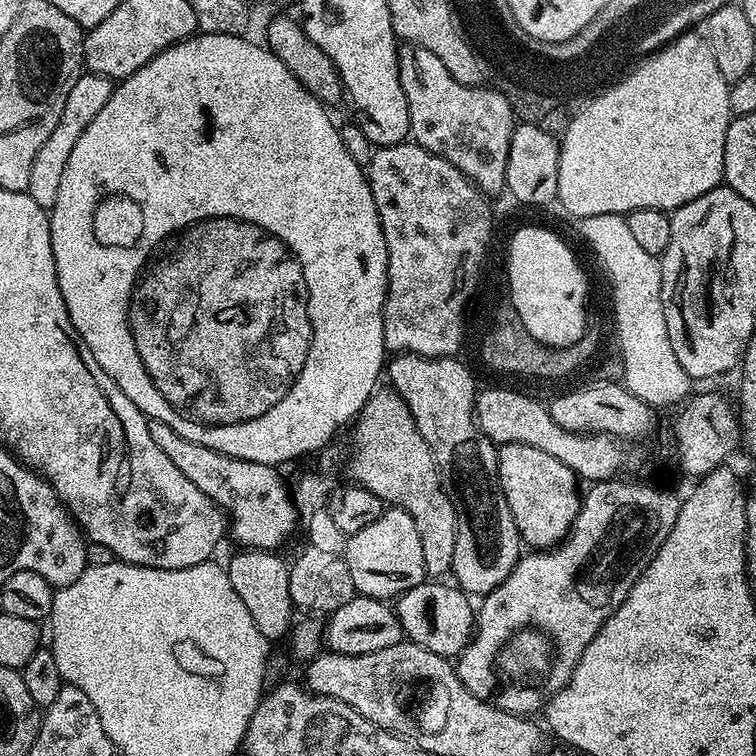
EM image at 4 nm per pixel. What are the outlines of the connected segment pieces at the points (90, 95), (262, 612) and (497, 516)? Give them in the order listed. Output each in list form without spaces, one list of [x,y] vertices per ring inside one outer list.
[[[85,71],[84,75],[78,78],[78,82],[74,82],[70,94],[66,94],[66,106],[62,109],[62,118],[58,118],[58,126],[54,126],[50,138],[42,142],[38,154],[34,154],[34,166],[30,166],[30,186],[27,194],[30,198],[34,198],[34,202],[38,202],[38,206],[50,210],[54,202],[58,202],[58,186],[62,183],[66,162],[70,159],[78,138],[82,138],[82,130],[86,130],[86,126],[94,122],[98,110],[102,110],[102,106],[110,102],[113,87],[114,82],[110,78]]]
[[[259,548],[236,550],[226,560],[230,586],[238,593],[238,598],[250,610],[250,618],[254,618],[254,626],[258,626],[258,634],[270,642],[276,642],[282,636],[287,637],[294,624],[294,607],[290,598],[289,561],[284,561],[275,551],[261,552]]]
[[[396,354],[387,361],[386,378],[388,376],[389,385],[406,402],[415,428],[430,446],[444,492],[454,506],[458,538],[454,541],[451,575],[456,576],[455,583],[465,593],[483,598],[506,582],[520,561],[522,541],[504,491],[500,489],[497,445],[481,433],[476,423],[478,383],[471,370],[458,359],[455,355]]]

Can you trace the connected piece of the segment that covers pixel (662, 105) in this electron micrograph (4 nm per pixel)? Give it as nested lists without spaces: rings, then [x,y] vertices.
[[[685,34],[676,37],[671,44],[665,44],[663,48],[651,53],[640,65],[640,72],[635,72],[632,80],[627,80],[624,89],[617,89],[612,96],[604,96],[600,104],[592,104],[589,112],[584,116],[573,115],[560,140],[560,165],[558,166],[558,204],[561,204],[570,215],[575,218],[593,216],[594,214],[614,214],[619,212],[627,214],[639,208],[663,208],[675,210],[683,204],[694,202],[694,198],[702,198],[710,190],[721,187],[724,180],[724,147],[726,146],[726,130],[728,123],[732,121],[733,114],[730,110],[730,98],[728,97],[729,83],[718,74],[718,66],[714,63],[714,57],[706,47],[706,42],[695,34]]]

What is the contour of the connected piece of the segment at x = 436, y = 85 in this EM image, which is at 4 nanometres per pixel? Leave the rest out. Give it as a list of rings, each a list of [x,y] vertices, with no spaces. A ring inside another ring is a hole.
[[[401,43],[398,48],[398,70],[400,71],[400,81],[402,82],[402,90],[406,94],[406,106],[410,110],[410,136],[415,143],[421,144],[426,150],[430,150],[434,154],[438,154],[442,158],[446,158],[446,162],[450,162],[455,168],[462,173],[467,179],[472,181],[481,192],[491,194],[491,192],[505,191],[506,185],[506,158],[510,150],[510,138],[514,127],[514,115],[510,101],[493,87],[473,87],[462,82],[458,82],[458,78],[454,78],[454,74],[450,74],[450,70],[446,70],[446,66],[442,66],[442,62],[434,54],[430,54],[430,50],[422,50],[422,46],[414,46],[413,44]]]

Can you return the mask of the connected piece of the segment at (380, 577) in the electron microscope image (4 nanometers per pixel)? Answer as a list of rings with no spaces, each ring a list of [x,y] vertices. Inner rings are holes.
[[[385,507],[384,513],[370,522],[370,526],[347,537],[343,557],[356,591],[361,596],[391,601],[426,580],[418,526],[414,526],[414,518],[410,518],[410,514],[406,514],[406,510],[401,508]]]

